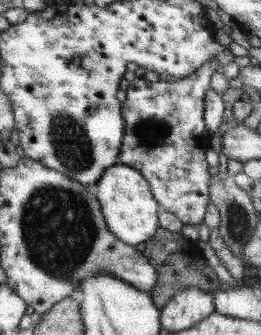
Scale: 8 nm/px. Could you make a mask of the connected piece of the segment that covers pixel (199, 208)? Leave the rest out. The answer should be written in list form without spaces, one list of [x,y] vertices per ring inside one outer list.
[[[211,59],[190,76],[176,82],[147,82],[143,77],[135,77],[129,82],[125,101],[122,102],[121,114],[124,118],[125,135],[120,144],[119,162],[137,169],[144,180],[148,182],[149,189],[157,204],[167,212],[173,213],[184,224],[199,224],[204,219],[209,200],[209,166],[205,164],[205,150],[209,144],[210,136],[203,126],[204,97],[210,86],[210,77],[217,71],[217,61]]]

